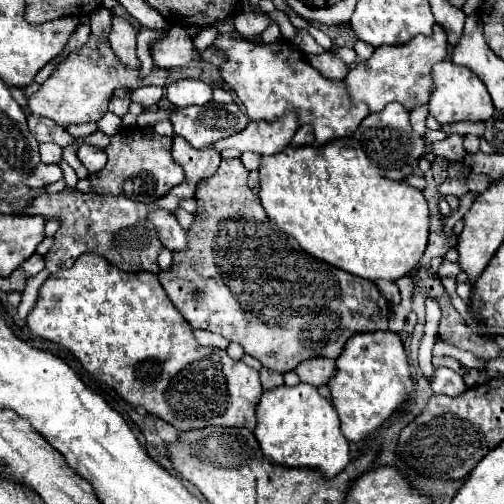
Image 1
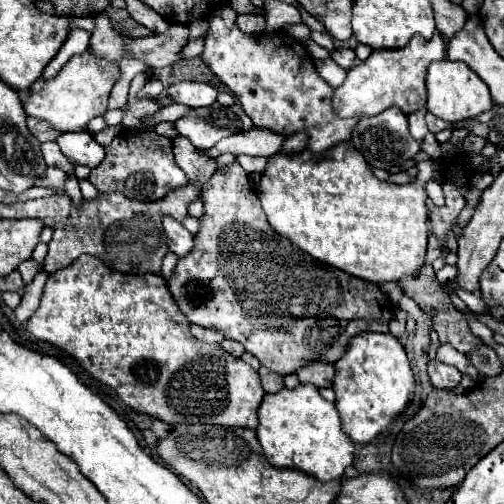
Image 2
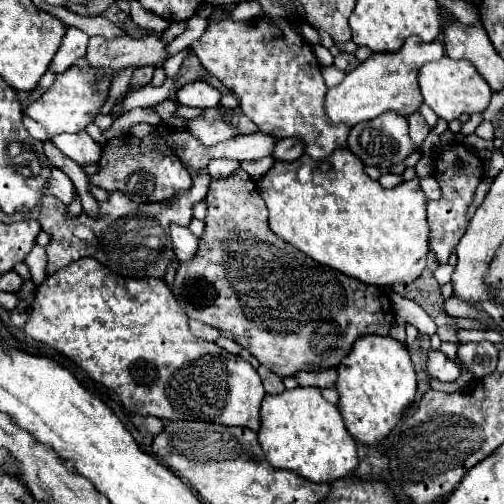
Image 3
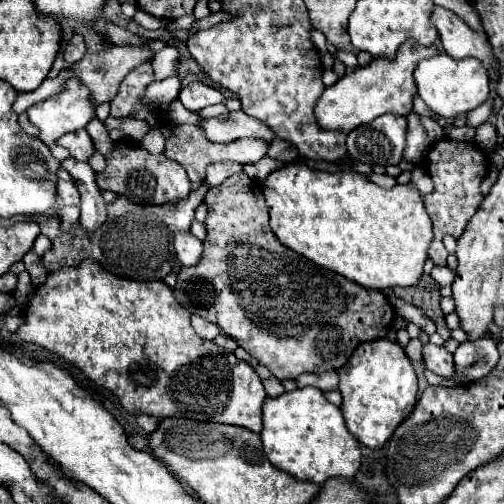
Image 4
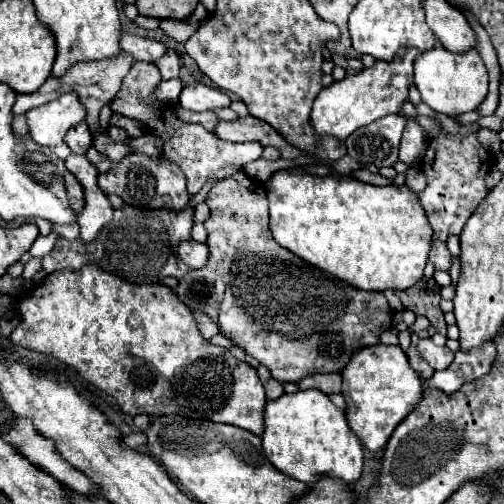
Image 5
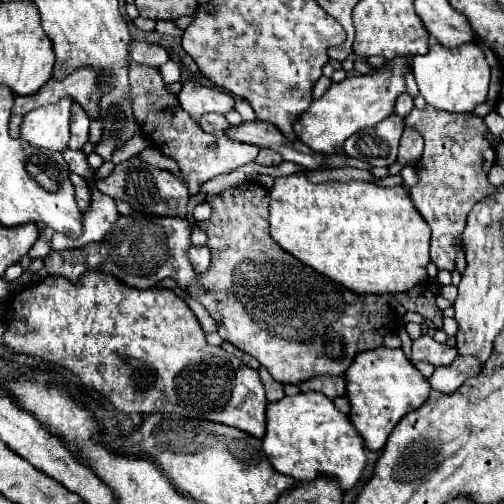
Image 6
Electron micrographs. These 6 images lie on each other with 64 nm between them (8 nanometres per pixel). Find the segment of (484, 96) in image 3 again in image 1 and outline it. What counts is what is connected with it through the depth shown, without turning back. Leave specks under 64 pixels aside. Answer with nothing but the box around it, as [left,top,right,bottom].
[428,62,494,124]

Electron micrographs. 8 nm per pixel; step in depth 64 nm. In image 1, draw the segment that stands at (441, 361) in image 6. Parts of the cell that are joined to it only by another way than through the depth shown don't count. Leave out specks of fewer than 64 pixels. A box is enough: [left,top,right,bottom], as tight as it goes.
[430,368,466,396]

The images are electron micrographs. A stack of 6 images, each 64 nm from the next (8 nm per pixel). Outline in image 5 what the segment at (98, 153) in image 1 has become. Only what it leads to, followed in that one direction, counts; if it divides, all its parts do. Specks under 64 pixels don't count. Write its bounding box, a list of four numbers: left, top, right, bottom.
[64,122,92,154]

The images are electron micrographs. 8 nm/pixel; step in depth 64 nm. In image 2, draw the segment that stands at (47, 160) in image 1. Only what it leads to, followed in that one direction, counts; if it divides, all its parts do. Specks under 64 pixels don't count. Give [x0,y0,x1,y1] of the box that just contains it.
[42,142,74,172]

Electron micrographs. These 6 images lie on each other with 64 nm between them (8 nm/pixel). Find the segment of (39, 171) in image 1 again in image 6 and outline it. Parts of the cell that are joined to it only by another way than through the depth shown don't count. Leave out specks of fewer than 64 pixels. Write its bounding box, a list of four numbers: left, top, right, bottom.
[70,174,90,212]

